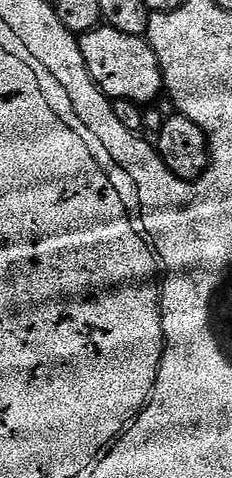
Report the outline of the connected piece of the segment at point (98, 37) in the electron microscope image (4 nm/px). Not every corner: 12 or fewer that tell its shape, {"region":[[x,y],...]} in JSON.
{"region":[[102,24],[80,35],[87,72],[106,98],[162,97],[144,37]]}

